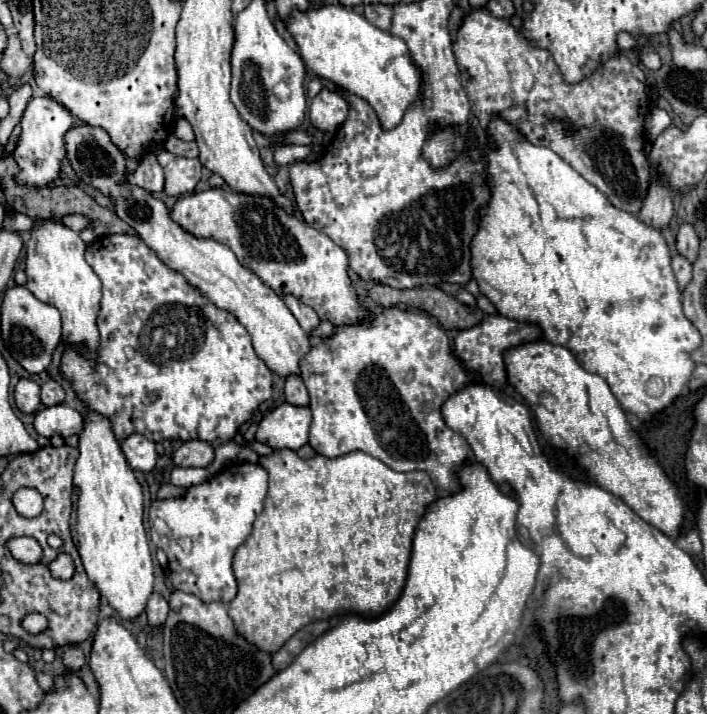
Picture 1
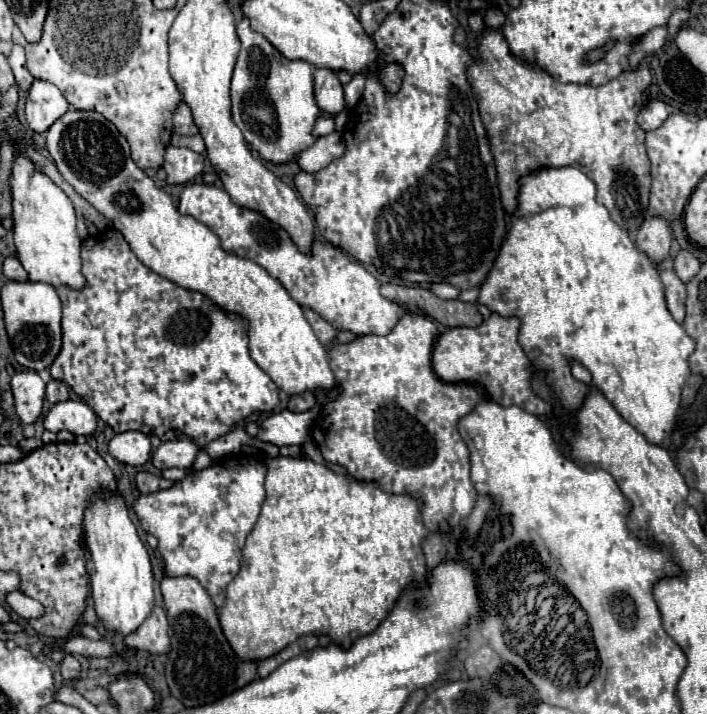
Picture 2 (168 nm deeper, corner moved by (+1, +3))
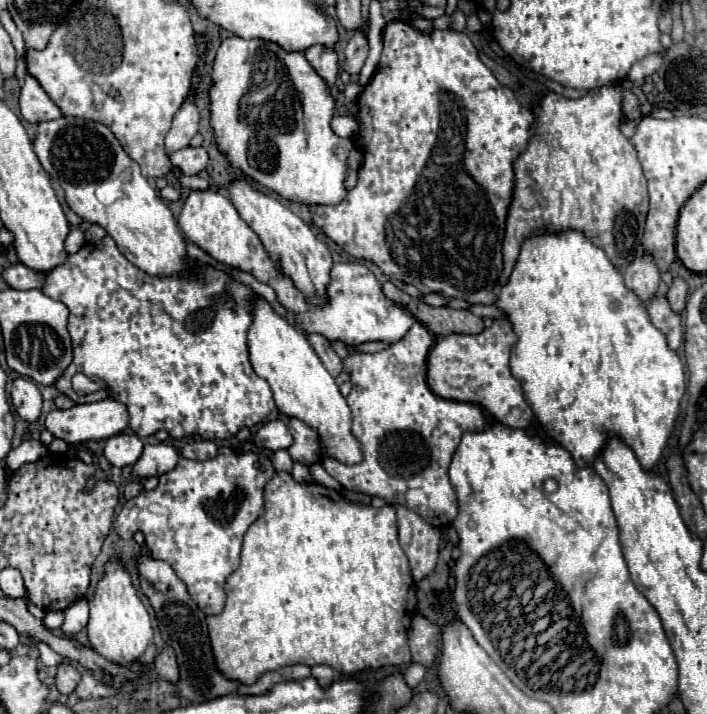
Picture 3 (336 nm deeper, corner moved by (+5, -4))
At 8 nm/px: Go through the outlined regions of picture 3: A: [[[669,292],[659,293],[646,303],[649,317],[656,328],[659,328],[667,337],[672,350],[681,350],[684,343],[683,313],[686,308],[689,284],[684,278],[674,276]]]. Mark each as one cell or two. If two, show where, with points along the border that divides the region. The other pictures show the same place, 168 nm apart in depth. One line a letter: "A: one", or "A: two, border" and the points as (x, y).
A: two, border (664, 292), (668, 304), (682, 314)

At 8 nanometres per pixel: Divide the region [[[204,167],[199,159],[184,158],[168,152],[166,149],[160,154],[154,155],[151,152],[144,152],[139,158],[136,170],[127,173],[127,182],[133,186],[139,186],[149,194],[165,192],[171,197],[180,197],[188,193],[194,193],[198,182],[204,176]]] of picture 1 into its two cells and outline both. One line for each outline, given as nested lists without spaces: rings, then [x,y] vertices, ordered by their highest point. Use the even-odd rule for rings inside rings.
[[[166,149],[157,154],[158,163],[165,173],[164,192],[171,197],[194,193],[198,182],[204,176],[204,167],[199,159],[184,158]]]
[[[144,152],[139,158],[136,170],[127,173],[127,182],[139,186],[149,194],[163,192],[165,186],[165,173],[158,163],[157,155]]]

